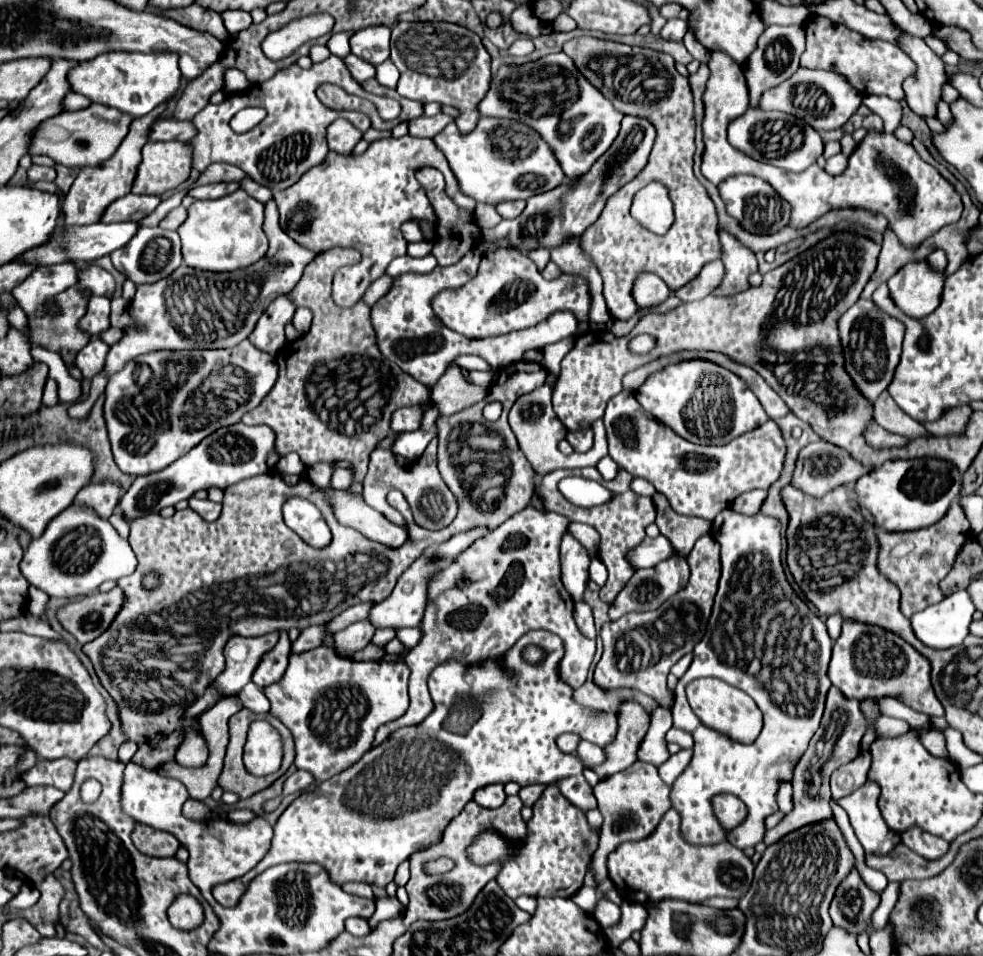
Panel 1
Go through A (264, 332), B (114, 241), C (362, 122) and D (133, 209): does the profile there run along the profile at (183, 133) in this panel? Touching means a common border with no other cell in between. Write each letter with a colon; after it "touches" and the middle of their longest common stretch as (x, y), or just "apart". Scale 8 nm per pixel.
A: apart
B: apart
C: touches (195, 130)
D: apart

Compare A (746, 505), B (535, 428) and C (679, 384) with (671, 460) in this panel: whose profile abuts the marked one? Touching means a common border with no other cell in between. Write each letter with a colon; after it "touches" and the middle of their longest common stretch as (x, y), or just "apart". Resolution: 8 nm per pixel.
A: touches (745, 492)
B: touches (605, 435)
C: touches (682, 436)

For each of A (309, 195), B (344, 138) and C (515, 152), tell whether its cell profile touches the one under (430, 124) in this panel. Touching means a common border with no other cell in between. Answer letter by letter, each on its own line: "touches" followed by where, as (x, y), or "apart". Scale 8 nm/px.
A: touches (419, 137)
B: apart
C: touches (442, 129)

